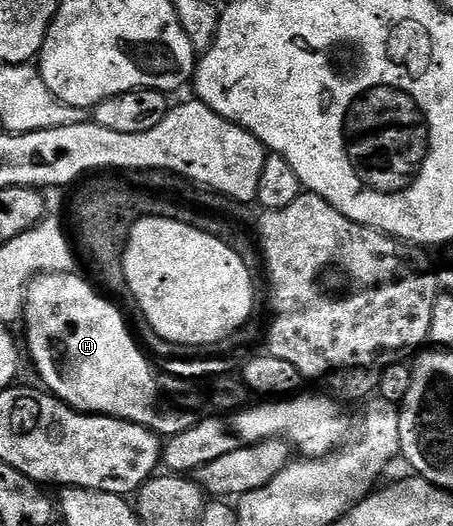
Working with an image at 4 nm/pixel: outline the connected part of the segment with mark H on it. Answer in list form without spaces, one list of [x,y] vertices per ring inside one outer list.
[[[73,271],[69,272],[44,272],[41,276],[36,276],[26,287],[25,303],[22,305],[21,319],[26,322],[26,344],[24,340],[24,348],[30,351],[30,360],[34,363],[34,368],[38,371],[38,376],[43,380],[45,391],[55,395],[62,400],[70,408],[74,408],[78,412],[89,412],[99,416],[115,416],[121,420],[127,420],[133,424],[139,424],[145,428],[150,428],[157,432],[159,437],[169,438],[180,434],[184,430],[188,430],[196,423],[195,417],[190,417],[188,413],[181,412],[178,408],[169,408],[160,395],[160,384],[156,379],[154,380],[154,372],[150,369],[150,364],[146,361],[144,353],[138,349],[138,344],[134,341],[134,336],[130,333],[130,328],[126,325],[124,317],[118,313],[118,308],[114,304],[109,304],[88,281],[82,276],[74,276]]]

